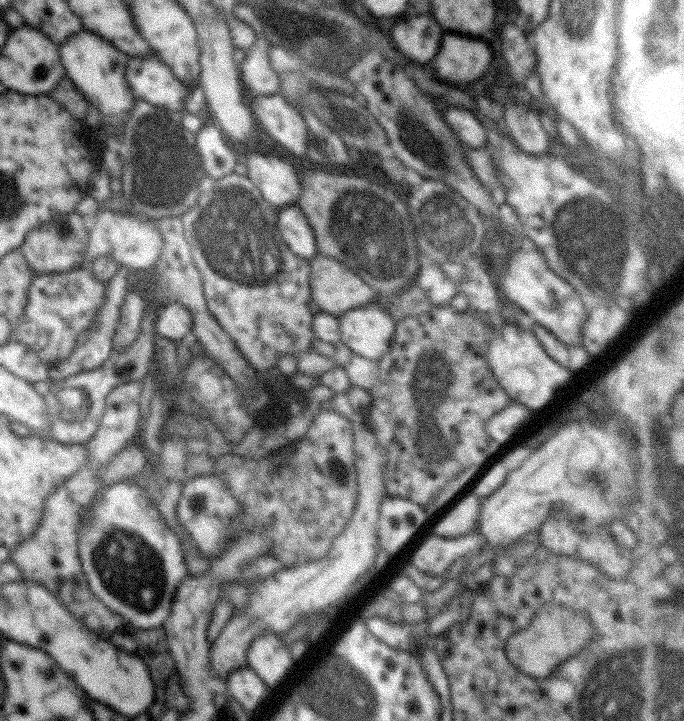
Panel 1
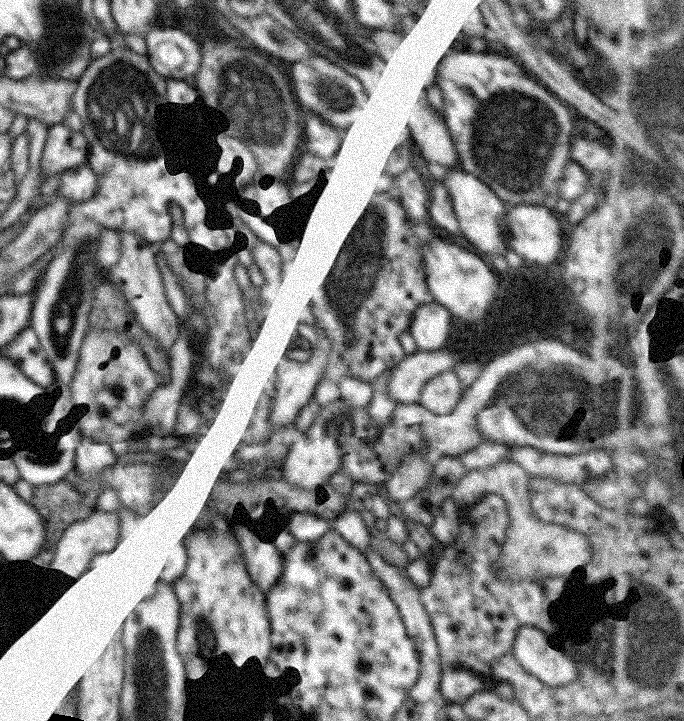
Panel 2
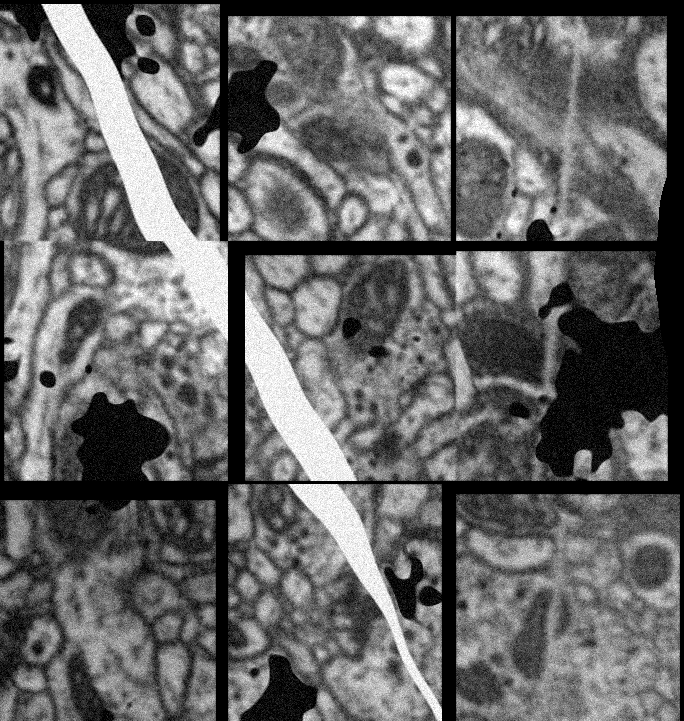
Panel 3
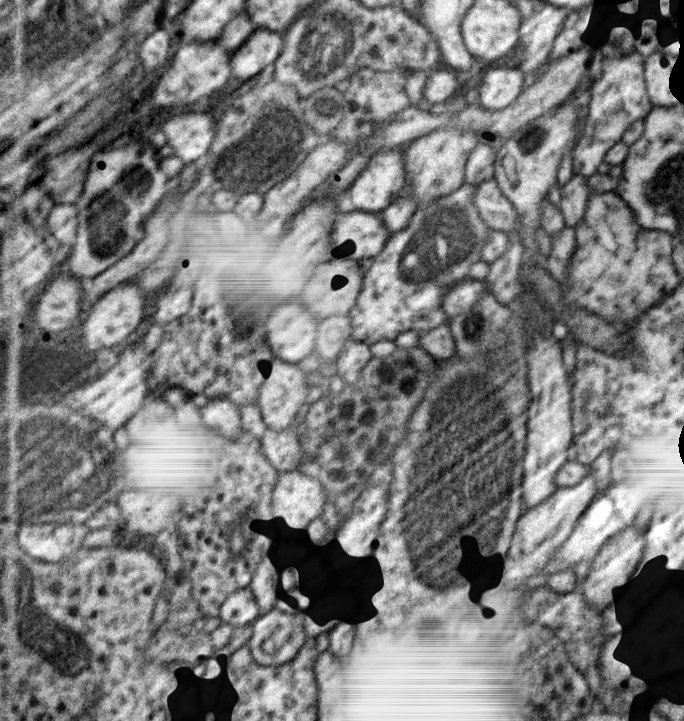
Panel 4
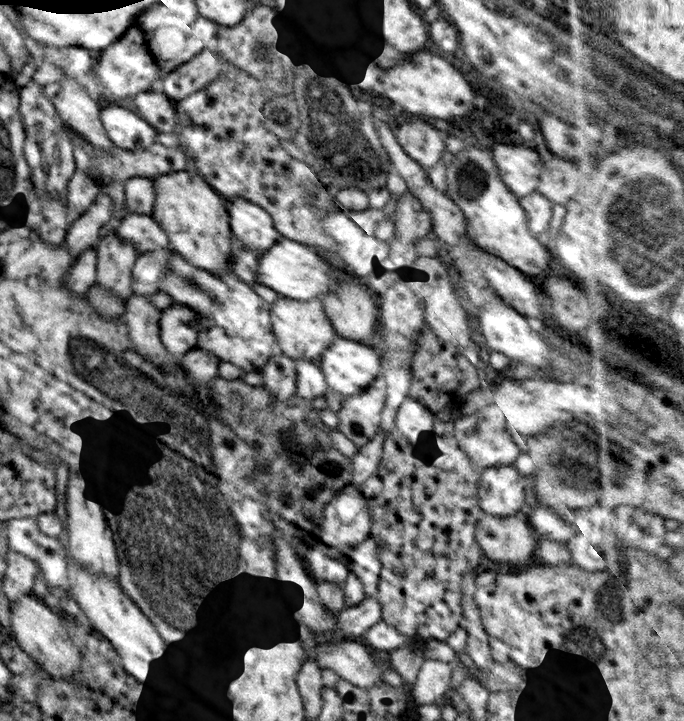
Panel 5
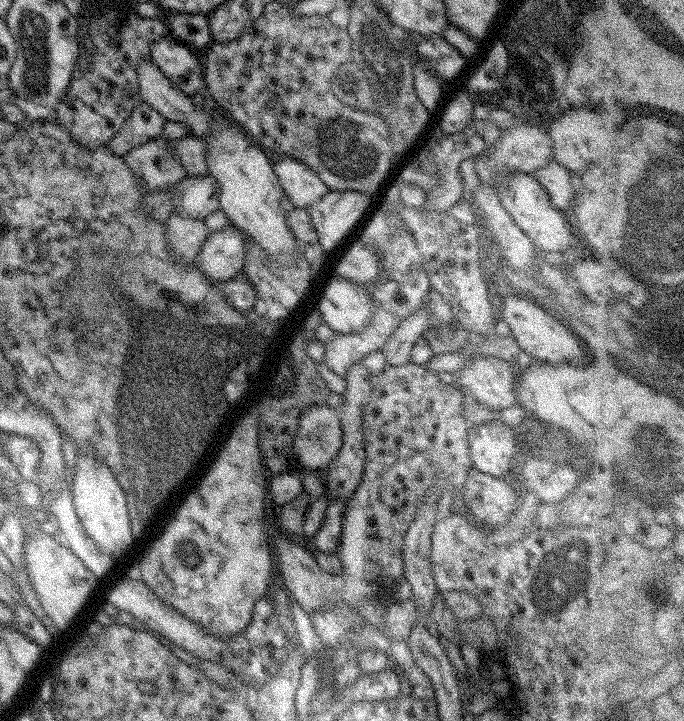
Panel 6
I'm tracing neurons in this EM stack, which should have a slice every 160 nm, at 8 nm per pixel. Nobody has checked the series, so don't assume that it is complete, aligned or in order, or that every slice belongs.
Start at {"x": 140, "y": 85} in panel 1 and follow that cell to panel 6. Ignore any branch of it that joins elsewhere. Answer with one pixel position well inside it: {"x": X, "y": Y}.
{"x": 180, "y": 63}

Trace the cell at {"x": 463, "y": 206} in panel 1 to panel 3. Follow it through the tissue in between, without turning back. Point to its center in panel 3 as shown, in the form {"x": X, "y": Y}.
{"x": 381, "y": 194}

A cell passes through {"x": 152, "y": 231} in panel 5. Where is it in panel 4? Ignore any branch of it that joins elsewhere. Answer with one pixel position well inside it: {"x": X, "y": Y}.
{"x": 497, "y": 212}

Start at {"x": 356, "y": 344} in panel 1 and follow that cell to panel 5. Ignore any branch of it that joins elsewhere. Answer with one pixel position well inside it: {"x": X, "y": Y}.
{"x": 349, "y": 368}

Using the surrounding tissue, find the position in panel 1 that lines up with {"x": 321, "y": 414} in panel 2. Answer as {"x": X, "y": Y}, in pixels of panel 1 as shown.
{"x": 409, "y": 523}

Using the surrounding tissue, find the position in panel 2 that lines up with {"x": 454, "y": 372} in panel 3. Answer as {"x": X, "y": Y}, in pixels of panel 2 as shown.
{"x": 450, "y": 304}

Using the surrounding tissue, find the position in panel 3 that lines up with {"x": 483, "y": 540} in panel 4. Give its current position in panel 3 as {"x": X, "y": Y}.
{"x": 46, "y": 527}

